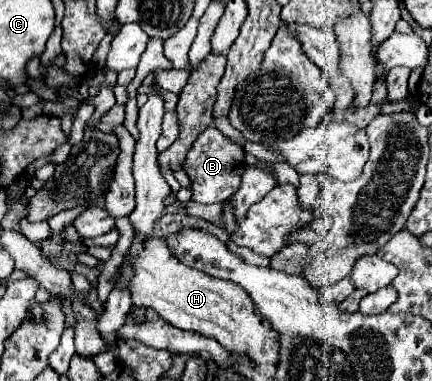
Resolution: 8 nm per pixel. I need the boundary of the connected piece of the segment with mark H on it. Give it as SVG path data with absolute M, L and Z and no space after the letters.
M147 240L145 248L133 262L135 276L129 284L133 294L133 304L155 308L157 314L169 324L193 330L219 340L233 354L247 354L255 364L275 364L279 356L279 346L275 332L263 322L259 310L249 300L249 296L231 280L213 278L197 268L189 268L179 262L163 240Z

